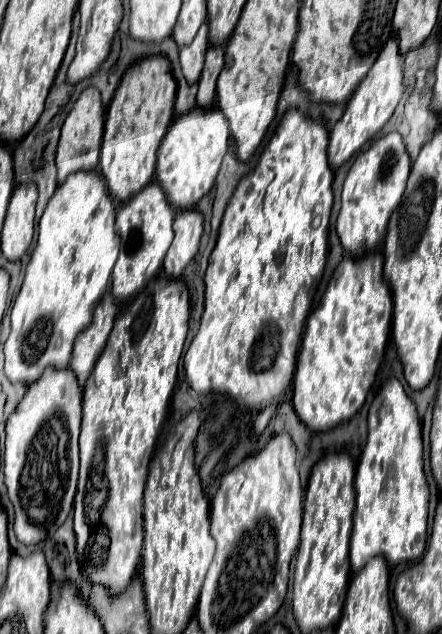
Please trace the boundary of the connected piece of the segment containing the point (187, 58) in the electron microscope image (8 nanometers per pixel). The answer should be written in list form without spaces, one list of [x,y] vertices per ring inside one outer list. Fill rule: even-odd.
[[[202,23],[194,41],[180,49],[180,65],[182,65],[182,73],[188,83],[198,81],[198,77],[202,73],[206,49],[208,49],[208,23]]]

